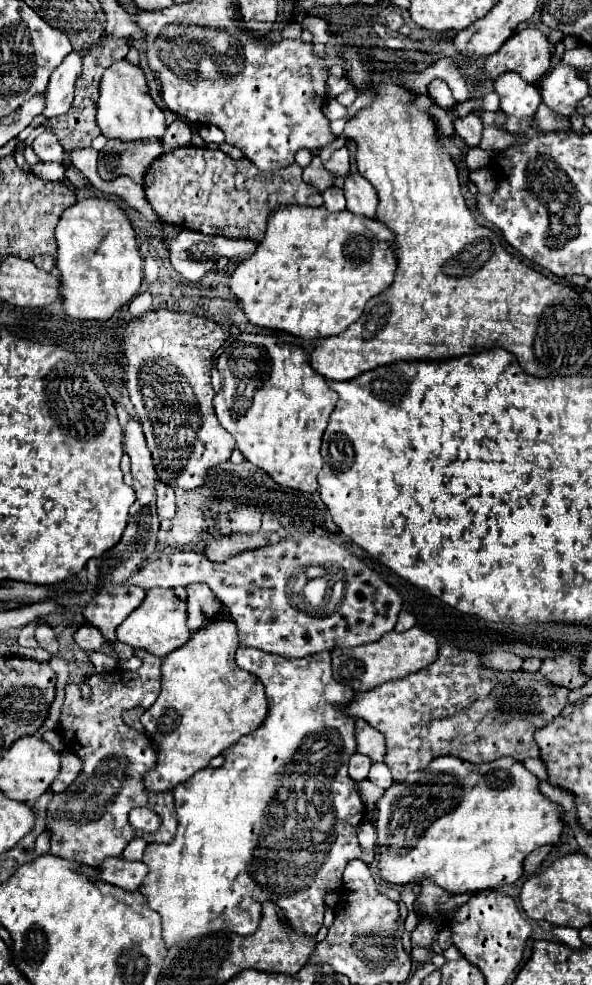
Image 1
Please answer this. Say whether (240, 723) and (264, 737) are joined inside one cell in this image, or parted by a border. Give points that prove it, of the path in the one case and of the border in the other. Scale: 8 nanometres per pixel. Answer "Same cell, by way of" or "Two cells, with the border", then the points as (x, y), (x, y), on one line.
Two cells, with the border (222, 755), (223, 752), (226, 752), (233, 744), (236, 744), (243, 736), (255, 732), (263, 724), (269, 711), (266, 693)

